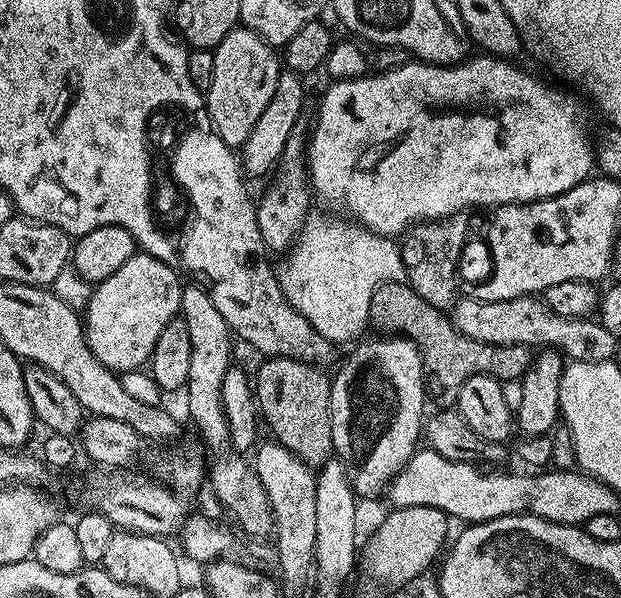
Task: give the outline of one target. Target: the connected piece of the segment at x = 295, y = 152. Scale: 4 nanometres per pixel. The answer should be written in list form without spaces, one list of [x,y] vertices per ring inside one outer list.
[[[296,129],[286,140],[284,157],[280,159],[274,173],[271,175],[268,187],[264,190],[264,196],[257,201],[256,219],[259,231],[262,232],[262,240],[267,244],[271,253],[287,253],[299,238],[305,220],[311,211],[310,200],[314,198],[314,191],[308,177],[306,165],[306,134],[303,129]]]

